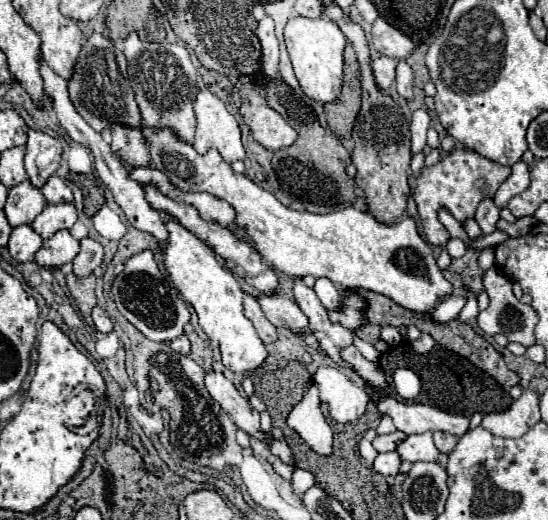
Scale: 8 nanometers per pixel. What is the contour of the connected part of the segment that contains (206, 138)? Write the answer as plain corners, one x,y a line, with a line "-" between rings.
208,88
200,90
194,102
194,112
198,120
194,140
196,152
204,154
208,148
216,148
228,164
244,158
240,126
218,96
214,96

